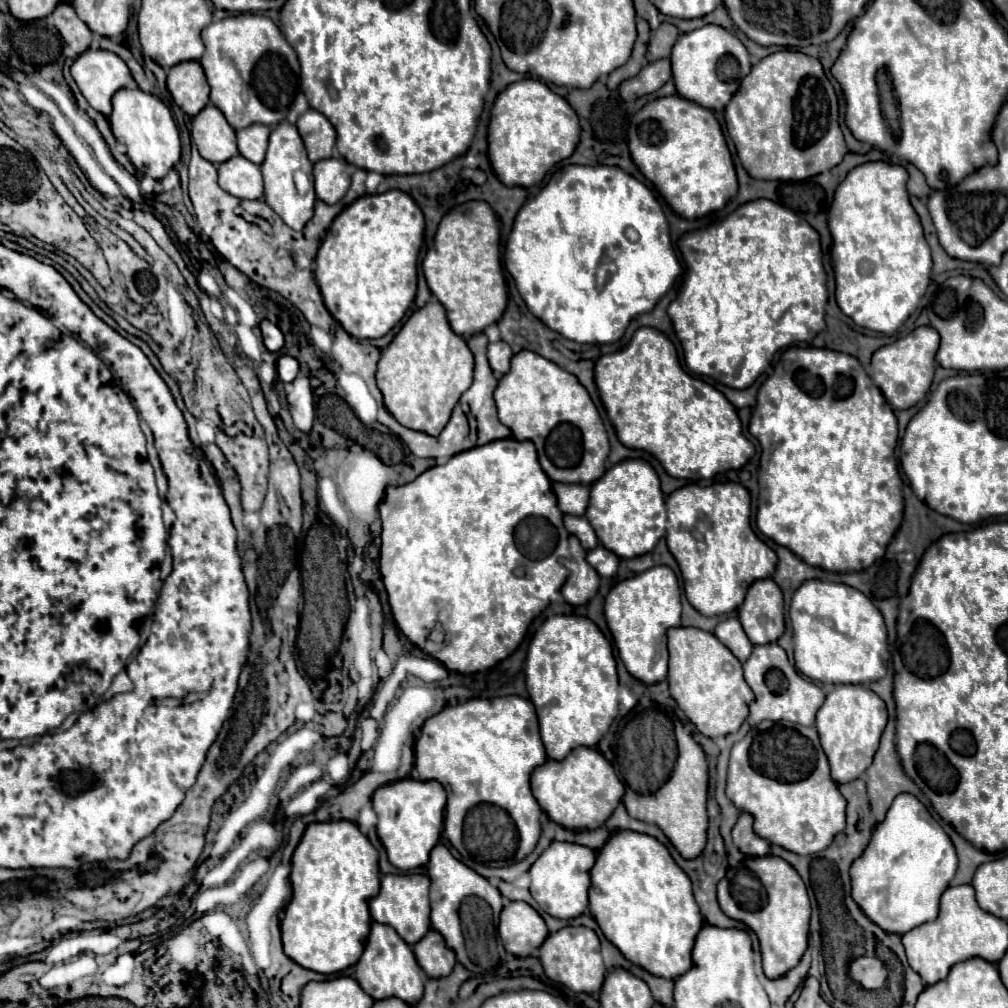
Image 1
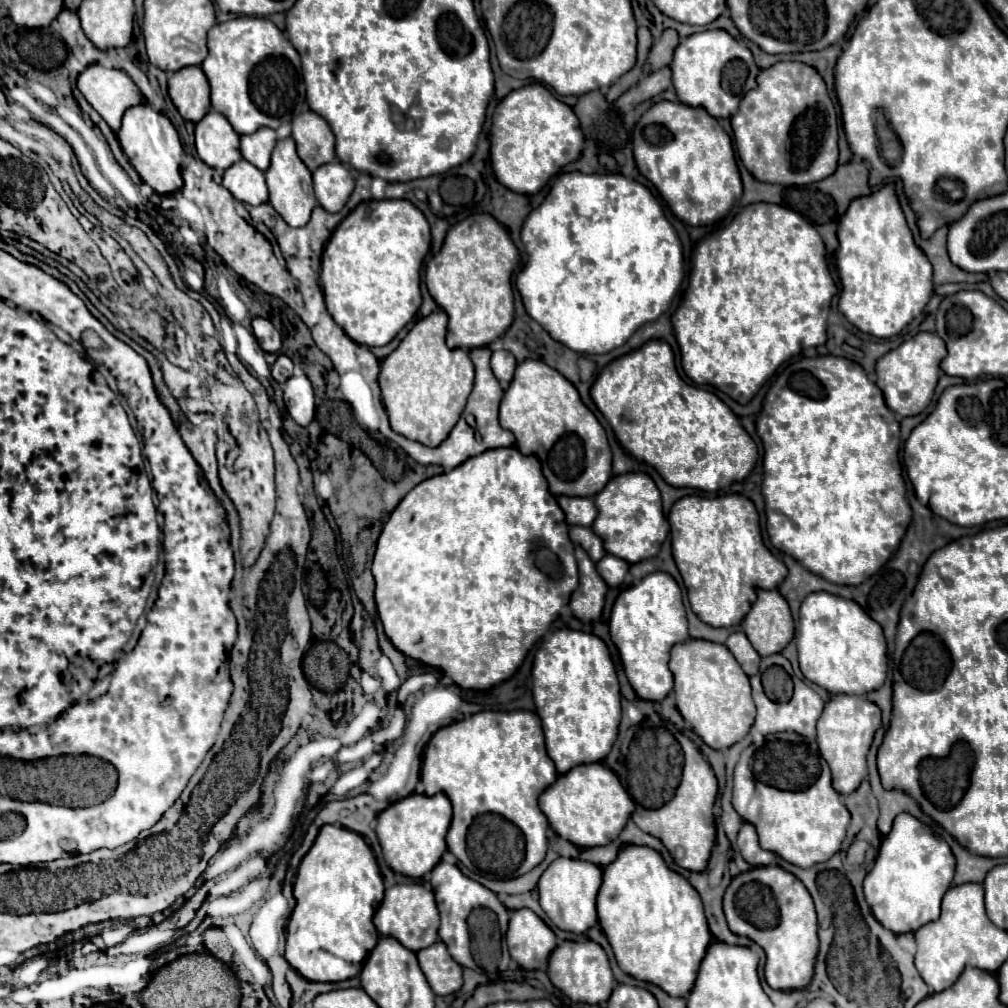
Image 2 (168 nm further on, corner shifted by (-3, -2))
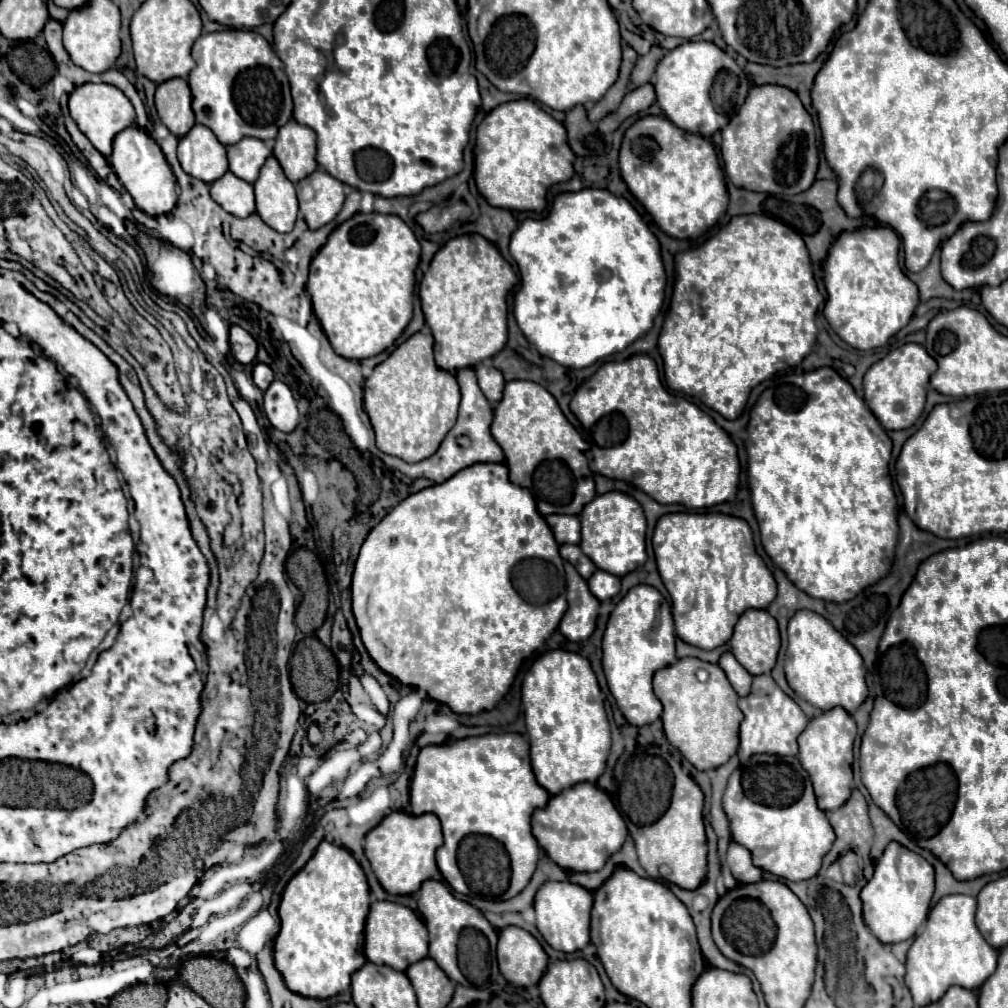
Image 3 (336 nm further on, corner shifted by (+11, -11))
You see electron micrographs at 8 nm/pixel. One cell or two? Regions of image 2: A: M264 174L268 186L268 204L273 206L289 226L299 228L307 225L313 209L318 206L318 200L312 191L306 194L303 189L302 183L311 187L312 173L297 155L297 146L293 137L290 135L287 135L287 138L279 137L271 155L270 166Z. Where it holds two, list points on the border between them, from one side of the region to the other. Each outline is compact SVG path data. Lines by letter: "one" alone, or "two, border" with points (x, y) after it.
A: one

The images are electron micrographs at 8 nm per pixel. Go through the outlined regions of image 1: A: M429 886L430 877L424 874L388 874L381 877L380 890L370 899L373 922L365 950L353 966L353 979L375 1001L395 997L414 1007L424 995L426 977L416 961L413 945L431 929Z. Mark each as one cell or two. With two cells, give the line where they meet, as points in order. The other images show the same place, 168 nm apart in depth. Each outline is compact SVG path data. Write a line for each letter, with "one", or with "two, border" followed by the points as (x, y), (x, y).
A: two, border (373, 922), (377, 921), (389, 925), (412, 947)

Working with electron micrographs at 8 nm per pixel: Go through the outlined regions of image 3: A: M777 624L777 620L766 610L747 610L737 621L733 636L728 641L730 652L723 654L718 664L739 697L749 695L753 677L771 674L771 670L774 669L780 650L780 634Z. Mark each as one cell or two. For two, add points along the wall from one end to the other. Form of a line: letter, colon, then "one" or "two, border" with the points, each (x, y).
A: two, border (730, 652), (741, 665), (752, 677)

